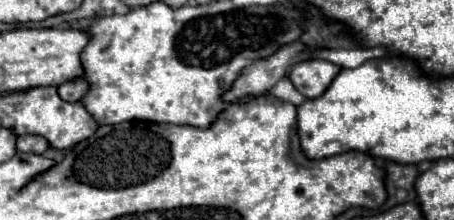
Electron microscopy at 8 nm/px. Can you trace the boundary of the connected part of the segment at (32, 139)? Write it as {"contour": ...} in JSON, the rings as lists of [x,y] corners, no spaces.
{"contour":[[[25,134],[17,138],[17,150],[19,152],[33,152],[33,154],[43,154],[49,148],[49,142],[43,136],[37,134]]]}

